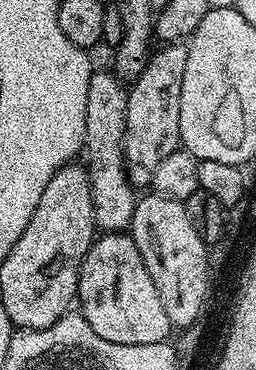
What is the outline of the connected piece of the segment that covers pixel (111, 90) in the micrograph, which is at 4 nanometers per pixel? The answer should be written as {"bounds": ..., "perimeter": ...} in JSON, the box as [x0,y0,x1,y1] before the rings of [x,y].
{"bounds":[81,71,137,233],"perimeter":[[[111,71],[92,72],[89,95],[85,99],[85,139],[81,153],[84,158],[87,156],[85,168],[93,195],[95,227],[103,233],[124,232],[131,224],[137,200],[136,190],[127,177],[127,161],[123,158],[126,114],[127,89],[124,82]]]}

